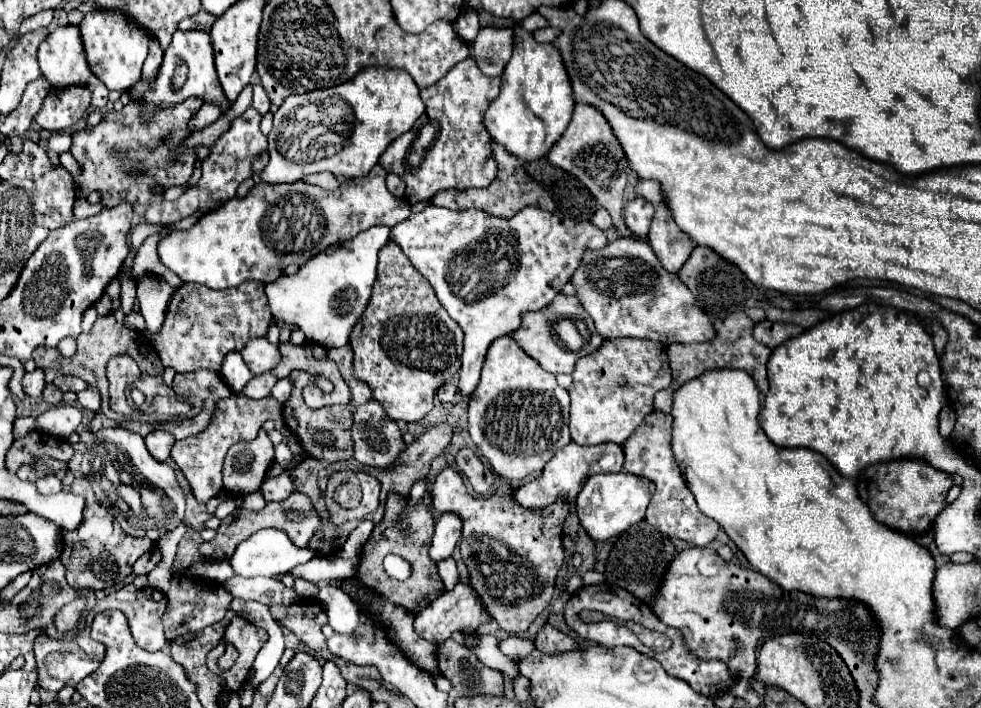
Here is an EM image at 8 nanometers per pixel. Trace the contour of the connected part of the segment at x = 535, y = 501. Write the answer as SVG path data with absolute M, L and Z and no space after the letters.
M570 442L568 446L564 446L562 450L554 454L554 458L544 466L538 478L518 486L514 490L514 498L524 508L546 508L554 504L558 498L574 500L590 476L600 474L600 472L620 472L622 462L624 462L624 452L620 444L606 442L606 444L596 444L596 446L580 446L580 444Z

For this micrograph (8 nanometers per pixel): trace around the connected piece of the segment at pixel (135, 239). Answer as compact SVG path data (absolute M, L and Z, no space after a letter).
M138 224L134 230L132 230L132 252L138 252L138 248L142 246L142 242L150 236L150 234L156 234L156 232L160 232L162 230L162 226L152 226L152 224Z

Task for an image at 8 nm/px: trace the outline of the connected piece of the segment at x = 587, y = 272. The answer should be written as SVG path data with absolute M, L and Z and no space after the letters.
M618 236L604 250L586 252L570 282L602 338L650 338L664 346L674 342L708 342L714 338L714 326L696 306L694 296L676 274L668 274L662 268L648 242L640 238Z

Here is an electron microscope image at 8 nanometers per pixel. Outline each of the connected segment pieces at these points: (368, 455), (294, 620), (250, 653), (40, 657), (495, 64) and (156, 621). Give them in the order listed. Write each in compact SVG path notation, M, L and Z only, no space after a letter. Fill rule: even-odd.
M376 400L358 406L352 412L354 458L364 466L386 468L406 448L398 424L386 416Z
M302 598L292 606L284 606L284 604L270 606L270 614L278 624L294 632L296 638L302 640L308 648L316 650L316 654L328 660L330 652L326 648L326 638L320 630L328 622L328 618L324 610L320 610L320 602L312 598Z
M234 616L230 620L230 624L226 626L220 644L208 653L206 666L210 671L220 674L224 678L224 684L226 684L228 690L236 692L248 680L248 674L252 670L252 662L256 660L256 654L258 654L260 646L264 646L266 638L268 638L268 634L264 630L252 626L248 620L244 620L240 616ZM226 644L236 646L236 650L240 652L240 656L236 660L236 674L230 674L230 672L224 672L220 668L216 668L216 658L224 652Z
M88 626L74 638L74 640L50 640L46 636L38 636L34 642L34 654L38 664L38 686L48 692L58 692L64 686L76 688L76 684L86 678L88 674L96 672L102 658L104 658L104 646L94 642L88 634Z
M486 26L478 32L476 40L470 44L478 68L486 76L500 76L512 56L512 28L492 28Z
M128 584L122 590L100 600L96 606L102 606L102 610L110 610L110 598L114 602L112 608L116 608L116 602L120 602L120 610L126 614L134 640L140 648L148 652L164 648L166 638L162 628L162 614L168 602L164 592L154 588L138 590L134 584Z

